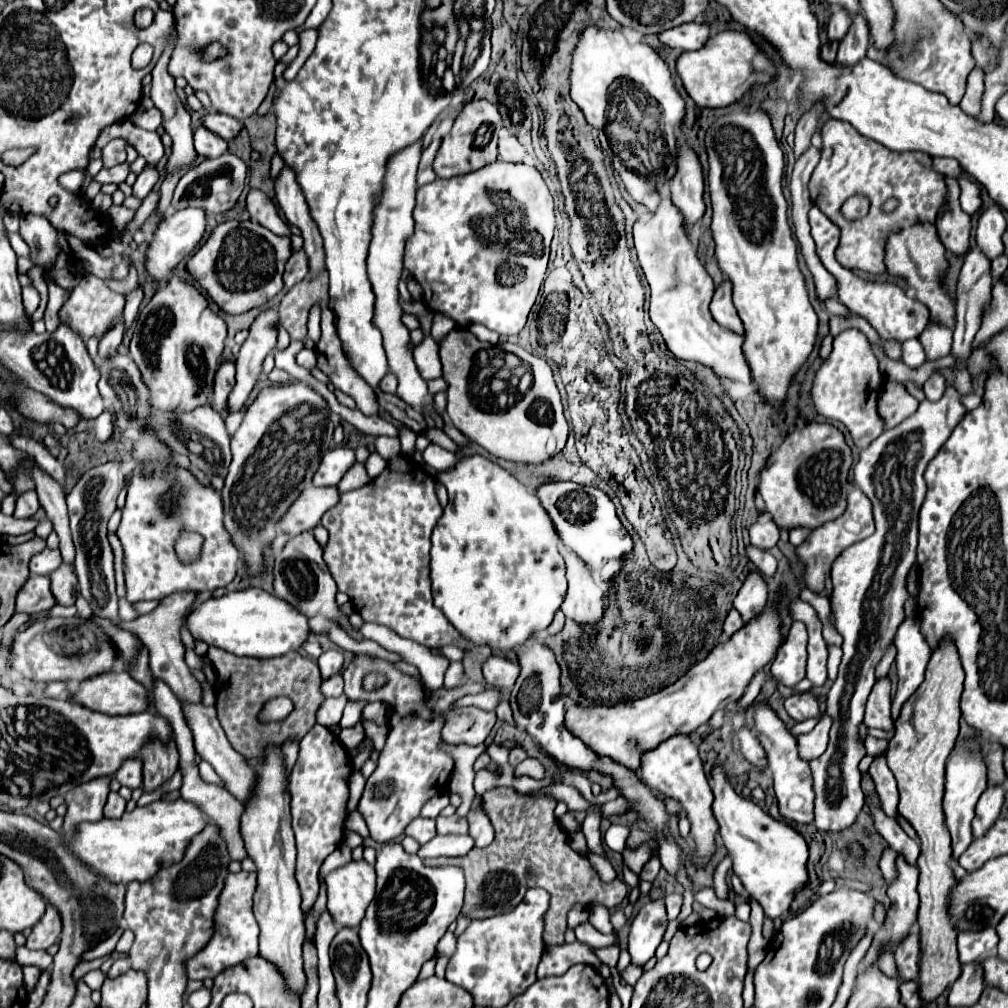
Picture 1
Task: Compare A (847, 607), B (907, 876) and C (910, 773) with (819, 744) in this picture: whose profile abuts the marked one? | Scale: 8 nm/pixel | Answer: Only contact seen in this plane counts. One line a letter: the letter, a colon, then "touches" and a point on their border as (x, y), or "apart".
A: touches (827, 738)
B: apart
C: apart

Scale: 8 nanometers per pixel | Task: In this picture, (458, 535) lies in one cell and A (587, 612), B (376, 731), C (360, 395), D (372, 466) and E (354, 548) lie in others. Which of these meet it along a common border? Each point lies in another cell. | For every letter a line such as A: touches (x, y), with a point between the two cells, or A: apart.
A: touches (565, 594)
B: apart
C: apart
D: apart
E: touches (430, 584)

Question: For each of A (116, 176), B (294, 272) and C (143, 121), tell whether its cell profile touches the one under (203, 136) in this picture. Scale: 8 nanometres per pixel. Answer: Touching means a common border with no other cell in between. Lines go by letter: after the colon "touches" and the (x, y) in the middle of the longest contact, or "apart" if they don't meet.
A: apart
B: apart
C: apart

